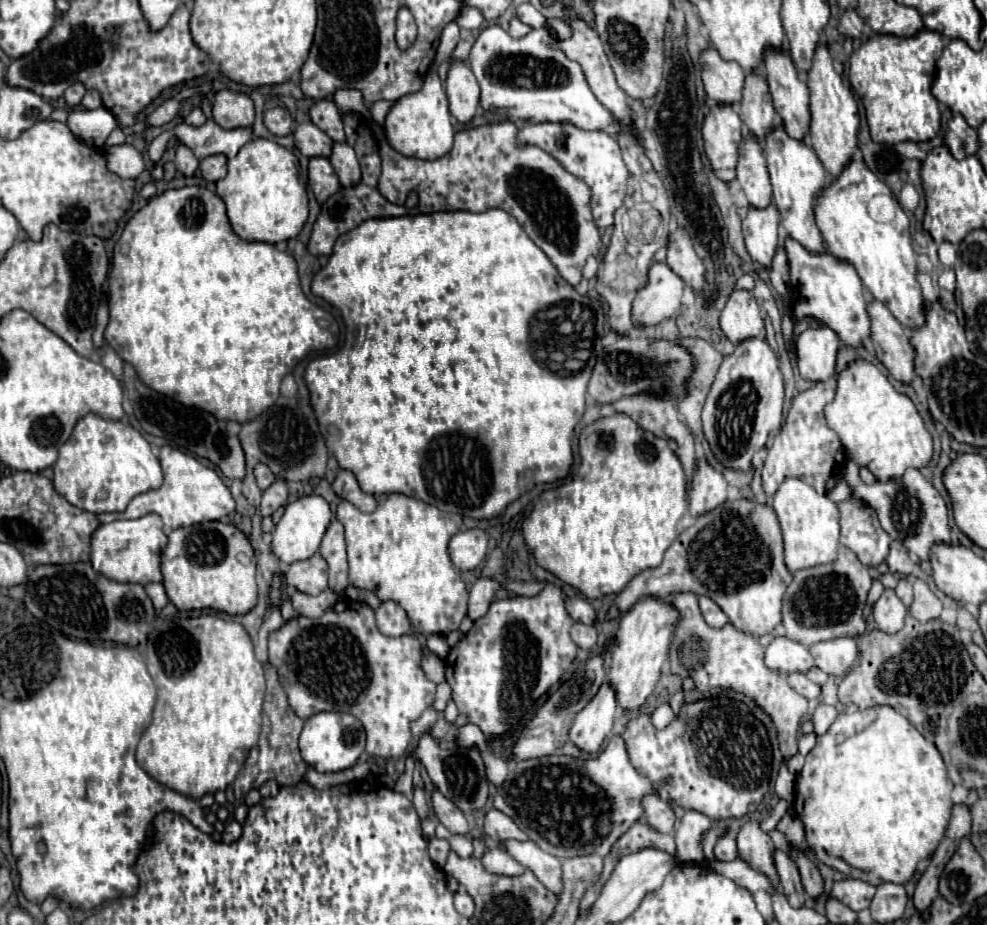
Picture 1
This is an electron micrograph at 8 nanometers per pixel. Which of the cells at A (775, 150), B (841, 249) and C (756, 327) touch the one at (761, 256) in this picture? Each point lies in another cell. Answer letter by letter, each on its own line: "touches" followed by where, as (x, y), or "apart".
A: touches (779, 214)
B: apart
C: apart

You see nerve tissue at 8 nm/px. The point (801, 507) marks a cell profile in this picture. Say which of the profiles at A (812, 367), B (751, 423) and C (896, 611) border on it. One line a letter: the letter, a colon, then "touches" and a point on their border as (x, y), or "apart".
A: apart
B: apart
C: apart

